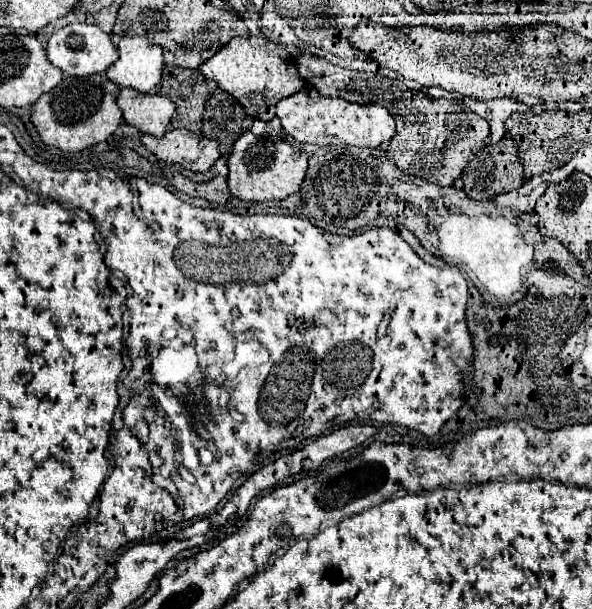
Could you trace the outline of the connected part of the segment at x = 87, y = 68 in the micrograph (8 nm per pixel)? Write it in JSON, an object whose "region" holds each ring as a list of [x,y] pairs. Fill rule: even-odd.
{"region":[[[68,24],[56,30],[46,44],[48,60],[60,68],[66,76],[92,76],[106,72],[106,68],[118,60],[118,48],[106,32],[92,24]]]}

